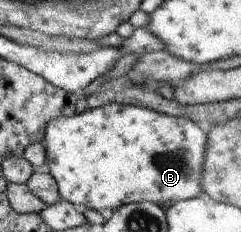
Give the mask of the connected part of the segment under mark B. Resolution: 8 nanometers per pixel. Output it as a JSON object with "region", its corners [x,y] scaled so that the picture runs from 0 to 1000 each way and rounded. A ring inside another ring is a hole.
{"region":[[[461,444],[303,500],[241,500],[191,534],[183,638],[207,759],[232,776],[261,866],[320,897],[490,905],[498,888],[631,871],[689,905],[705,879],[842,841],[830,810],[855,664],[855,569],[780,504],[714,504],[622,466]]]}

